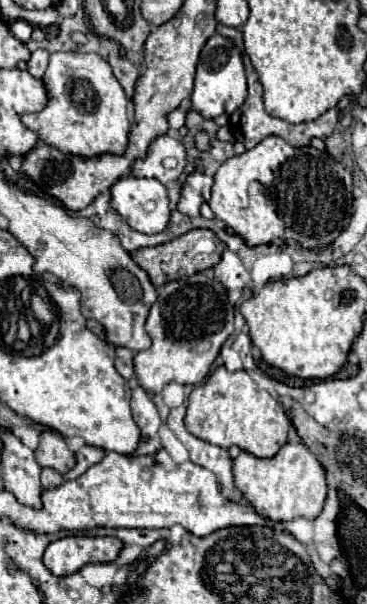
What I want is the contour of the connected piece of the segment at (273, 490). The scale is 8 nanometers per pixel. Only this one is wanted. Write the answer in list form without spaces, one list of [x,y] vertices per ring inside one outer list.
[[[287,442],[273,458],[255,458],[241,452],[233,460],[235,486],[255,506],[255,510],[273,520],[287,522],[295,518],[315,520],[327,500],[327,476],[319,458],[301,442]]]

